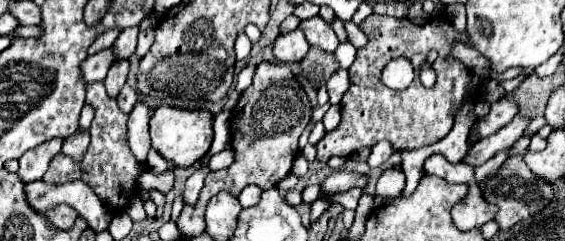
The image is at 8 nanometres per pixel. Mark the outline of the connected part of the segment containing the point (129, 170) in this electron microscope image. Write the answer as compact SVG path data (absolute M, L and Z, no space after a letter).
M101 81L87 83L85 91L87 91L87 95L85 95L87 105L91 105L95 109L95 119L92 120L89 128L91 141L85 156L81 163L75 163L73 159L63 155L62 152L57 154L51 160L49 169L42 179L57 184L68 183L75 179L85 179L85 183L89 183L93 187L93 191L99 195L99 199L107 207L121 211L129 203L129 199L135 191L135 185L137 185L137 177L139 177L139 173L145 171L145 165L137 165L137 159L129 151L127 137L125 137L127 115L121 113L121 109L117 107L117 101L107 95L105 85Z

